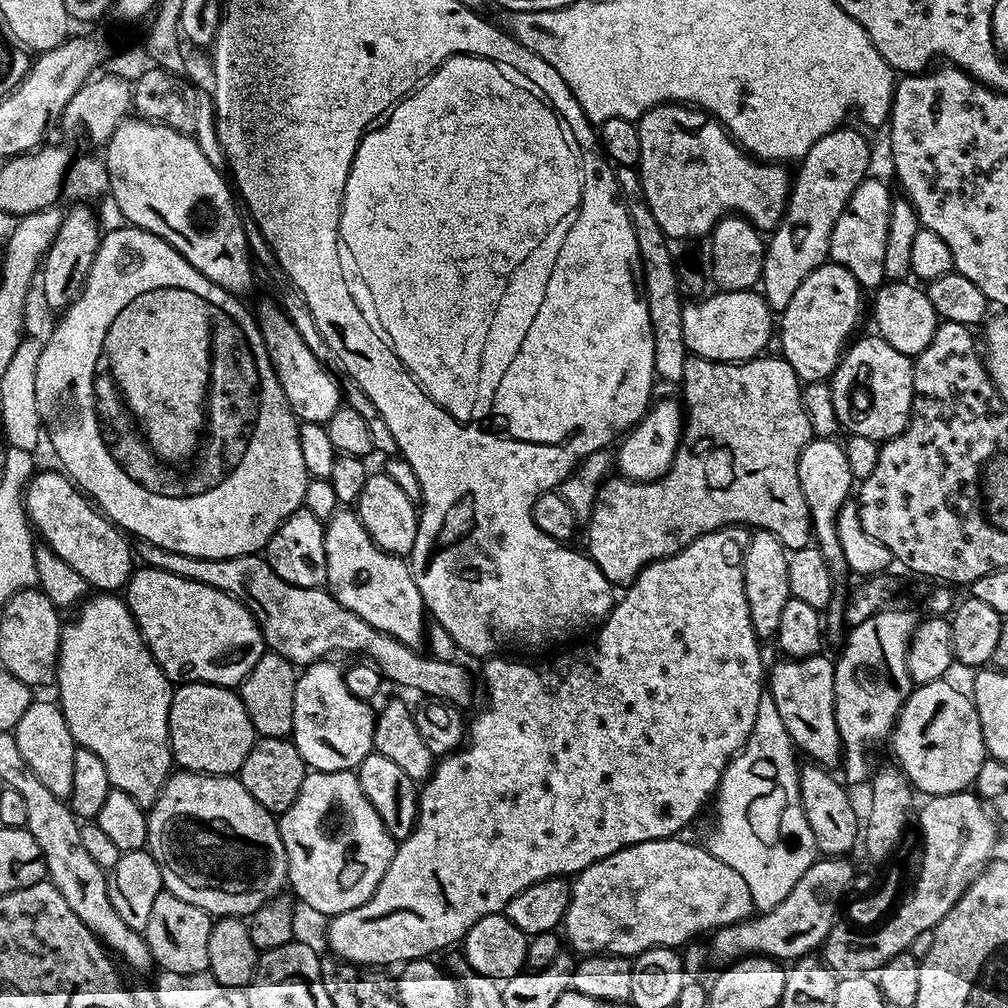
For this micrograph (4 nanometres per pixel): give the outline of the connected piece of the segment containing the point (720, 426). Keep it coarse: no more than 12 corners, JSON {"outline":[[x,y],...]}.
{"outline":[[779,355],[685,362],[684,431],[650,482],[596,492],[613,586],[729,526],[813,539],[813,439]]}

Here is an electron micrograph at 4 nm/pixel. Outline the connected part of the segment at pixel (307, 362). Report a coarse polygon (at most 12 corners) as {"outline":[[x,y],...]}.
{"outline":[[279,303],[258,311],[297,421],[327,425],[342,390]]}

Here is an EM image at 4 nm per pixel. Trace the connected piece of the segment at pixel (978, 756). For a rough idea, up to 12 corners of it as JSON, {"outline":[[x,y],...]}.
{"outline":[[915,685],[890,737],[928,798],[971,789],[986,759],[976,702]]}

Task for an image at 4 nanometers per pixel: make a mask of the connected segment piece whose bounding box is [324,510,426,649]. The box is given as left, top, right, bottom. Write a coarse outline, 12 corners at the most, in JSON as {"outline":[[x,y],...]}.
{"outline":[[352,510],[324,525],[326,588],[419,649],[426,609],[409,561]]}

